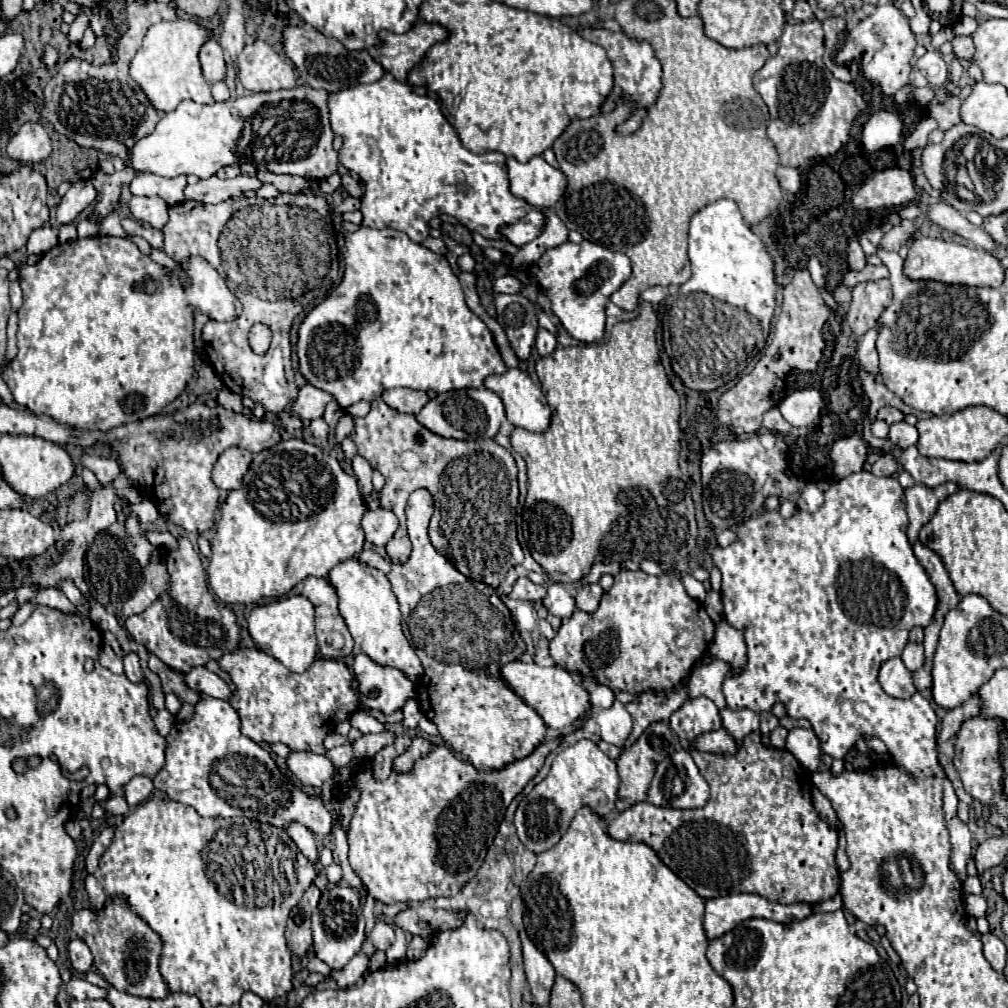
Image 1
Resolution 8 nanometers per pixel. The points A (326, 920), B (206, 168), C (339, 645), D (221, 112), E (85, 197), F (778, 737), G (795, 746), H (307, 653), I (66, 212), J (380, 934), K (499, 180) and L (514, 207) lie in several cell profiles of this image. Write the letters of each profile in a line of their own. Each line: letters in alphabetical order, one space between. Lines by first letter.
A
B D
C
E I
F
G
H
J
K L

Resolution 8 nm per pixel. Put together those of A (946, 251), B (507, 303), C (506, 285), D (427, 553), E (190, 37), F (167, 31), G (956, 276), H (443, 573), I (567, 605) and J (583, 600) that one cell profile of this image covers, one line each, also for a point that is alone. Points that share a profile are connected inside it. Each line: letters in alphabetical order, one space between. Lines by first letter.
A G
B
C
D H
E F
I
J

